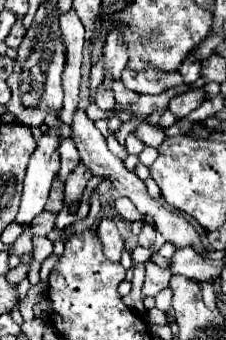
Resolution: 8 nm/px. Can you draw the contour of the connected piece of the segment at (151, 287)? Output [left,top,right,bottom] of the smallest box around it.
[142,262,172,296]

